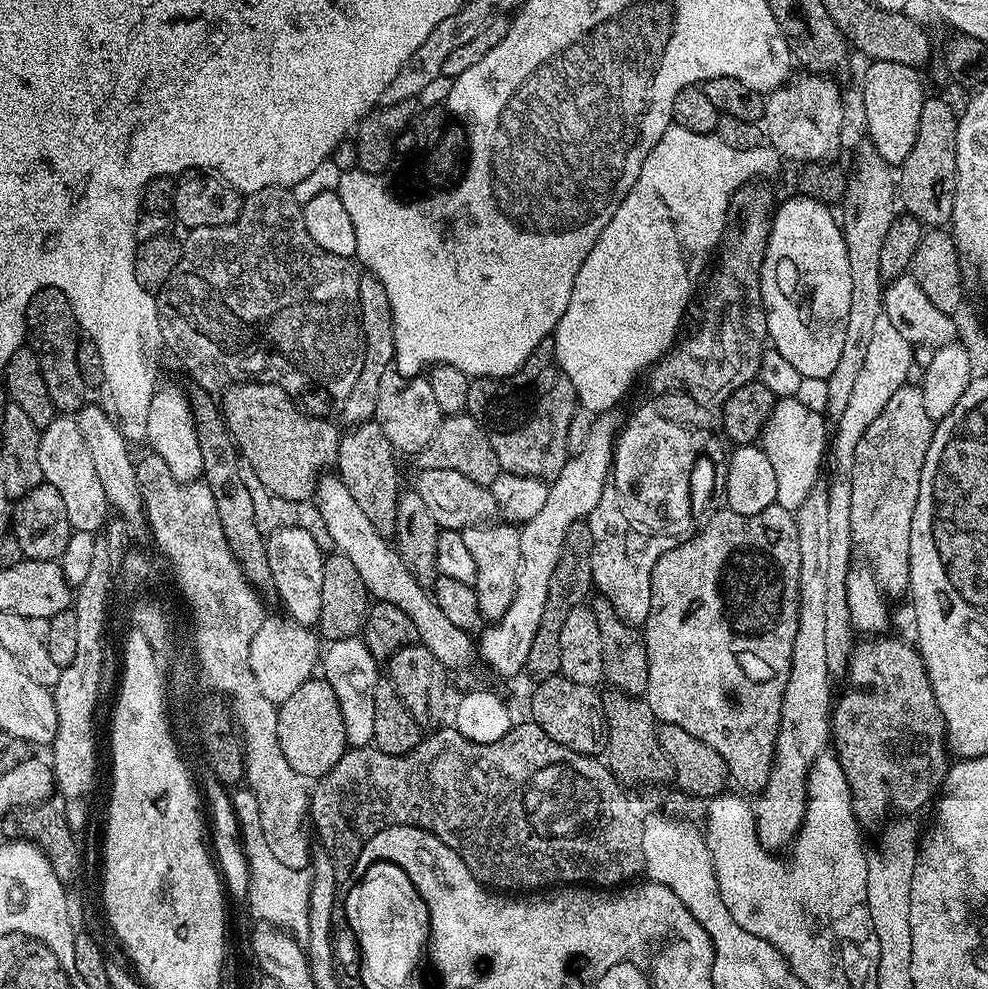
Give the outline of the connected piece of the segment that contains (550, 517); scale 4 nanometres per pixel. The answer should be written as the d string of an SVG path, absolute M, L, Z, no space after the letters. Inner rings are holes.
M601 412L595 417L586 444L576 453L569 455L566 466L548 484L546 502L534 518L527 520L520 528L520 565L514 598L510 608L498 621L489 623L488 629L478 636L478 652L500 676L516 676L525 671L530 646L538 626L542 626L542 610L546 610L546 594L550 594L550 578L554 575L554 566L558 566L558 554L562 542L566 542L566 530L574 522L587 518L598 506L602 490L608 485L612 471L612 449L618 435L618 420L613 413Z

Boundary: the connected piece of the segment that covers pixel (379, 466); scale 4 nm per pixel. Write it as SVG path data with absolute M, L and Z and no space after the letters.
M375 422L358 424L349 427L347 431L341 435L336 445L334 468L338 479L346 486L346 490L350 490L362 514L374 522L374 526L385 538L391 537L396 530L396 497L402 491L400 472L396 469L398 453Z

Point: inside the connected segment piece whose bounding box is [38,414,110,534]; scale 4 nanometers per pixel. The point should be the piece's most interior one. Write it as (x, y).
(66, 464)

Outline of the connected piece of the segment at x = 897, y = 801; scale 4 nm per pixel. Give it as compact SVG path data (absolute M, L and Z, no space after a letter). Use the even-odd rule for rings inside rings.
M892 634L864 638L853 647L846 672L852 675L852 689L841 700L839 697L835 705L834 712L840 715L840 721L835 721L830 736L834 744L836 740L834 751L850 786L856 823L868 829L875 824L883 825L891 808L896 812L916 812L937 799L950 767L948 737L926 666L909 641Z

